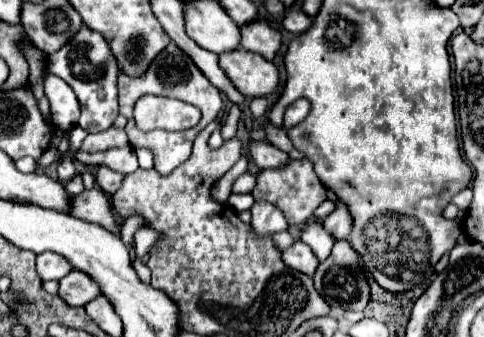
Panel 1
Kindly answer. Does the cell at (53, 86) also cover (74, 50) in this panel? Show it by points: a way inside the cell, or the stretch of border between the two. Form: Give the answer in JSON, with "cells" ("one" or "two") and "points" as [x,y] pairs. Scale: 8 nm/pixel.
{"cells":"two","points":[[49,73],[57,74],[61,79],[64,79],[76,93],[81,106],[81,116],[77,124]]}

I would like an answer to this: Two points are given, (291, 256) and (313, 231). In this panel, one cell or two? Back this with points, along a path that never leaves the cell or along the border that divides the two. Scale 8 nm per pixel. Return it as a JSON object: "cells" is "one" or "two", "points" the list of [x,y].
{"cells":"two","points":[[300,240],[311,248],[311,251],[314,252],[314,254],[317,256],[317,259],[320,262]]}

